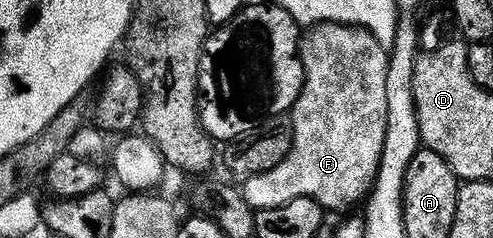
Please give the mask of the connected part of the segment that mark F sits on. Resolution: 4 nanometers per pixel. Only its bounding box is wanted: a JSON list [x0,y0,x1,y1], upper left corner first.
[243,24,389,210]

